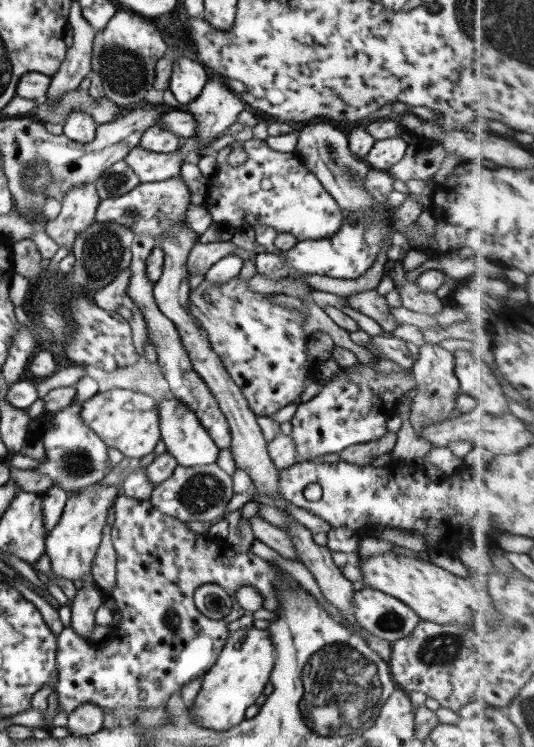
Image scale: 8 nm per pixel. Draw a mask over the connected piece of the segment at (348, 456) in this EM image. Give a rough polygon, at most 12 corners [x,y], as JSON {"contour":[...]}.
{"contour":[[397,433],[353,444],[339,452],[340,461],[370,465],[390,453]]}

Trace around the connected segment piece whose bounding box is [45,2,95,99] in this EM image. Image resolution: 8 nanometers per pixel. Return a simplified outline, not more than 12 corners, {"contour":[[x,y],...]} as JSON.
{"contour":[[71,6],[72,47],[46,99],[77,89],[91,73],[95,30]]}

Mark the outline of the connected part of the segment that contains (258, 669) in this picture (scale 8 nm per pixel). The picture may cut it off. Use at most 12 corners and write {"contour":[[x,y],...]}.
{"contour":[[267,629],[229,637],[204,674],[193,720],[231,730],[268,684]]}

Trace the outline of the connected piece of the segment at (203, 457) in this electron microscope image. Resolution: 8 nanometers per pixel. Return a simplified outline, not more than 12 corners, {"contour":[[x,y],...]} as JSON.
{"contour":[[176,397],[159,401],[161,449],[180,466],[216,463],[220,449]]}

